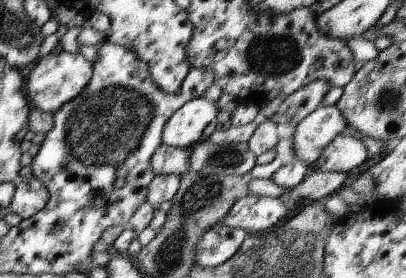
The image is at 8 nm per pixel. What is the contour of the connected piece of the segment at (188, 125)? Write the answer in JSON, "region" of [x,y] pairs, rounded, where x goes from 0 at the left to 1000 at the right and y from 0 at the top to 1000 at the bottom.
{"region":[[[500,349],[466,356],[406,435],[397,471],[397,518],[431,532],[466,532],[534,406],[530,367],[510,363]]]}

